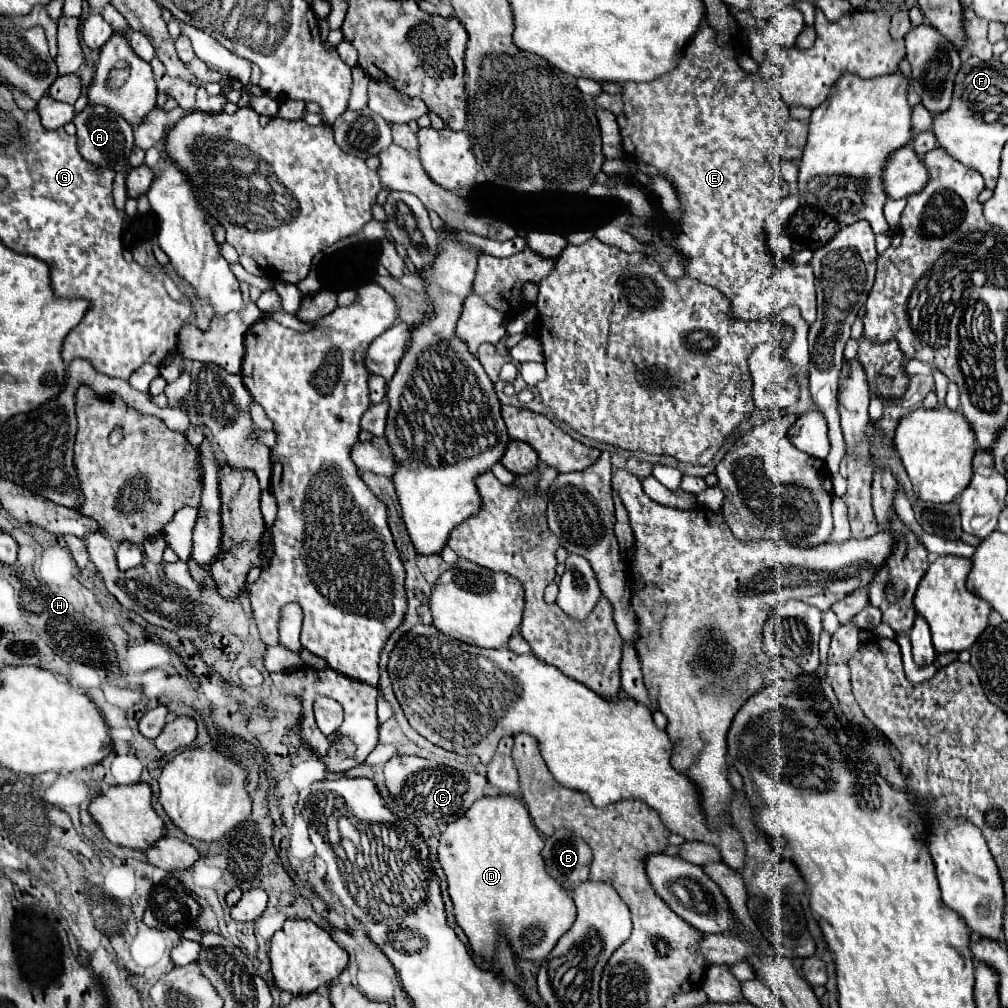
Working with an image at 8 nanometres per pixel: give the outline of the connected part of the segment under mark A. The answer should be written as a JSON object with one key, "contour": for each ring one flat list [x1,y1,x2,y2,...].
{"contour":[[87,105,81,113,73,117,73,123,77,127,77,147,79,153,99,167,111,167,115,171,129,165,129,153,133,149,133,133,131,125,111,109,105,109,103,105]]}

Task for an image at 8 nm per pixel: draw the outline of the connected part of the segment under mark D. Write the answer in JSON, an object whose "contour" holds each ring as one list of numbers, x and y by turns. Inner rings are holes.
{"contour":[[497,795,481,797,471,805,471,809,451,823,441,833,439,861,449,881,449,895,455,905,455,917,475,953,493,959,497,933,503,933,515,955,523,959,543,961,555,947,557,937,569,929,575,921,573,899,567,889,561,889,559,881,553,881,547,873,545,861,541,861,543,835,533,825,533,819,519,797]]}

